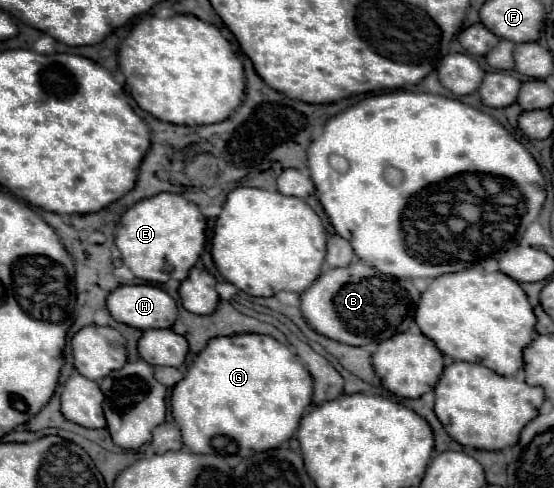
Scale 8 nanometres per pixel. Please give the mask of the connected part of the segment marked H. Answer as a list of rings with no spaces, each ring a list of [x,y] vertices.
[[[153,284],[115,288],[107,296],[107,308],[117,322],[139,330],[171,328],[177,320],[175,300]]]

